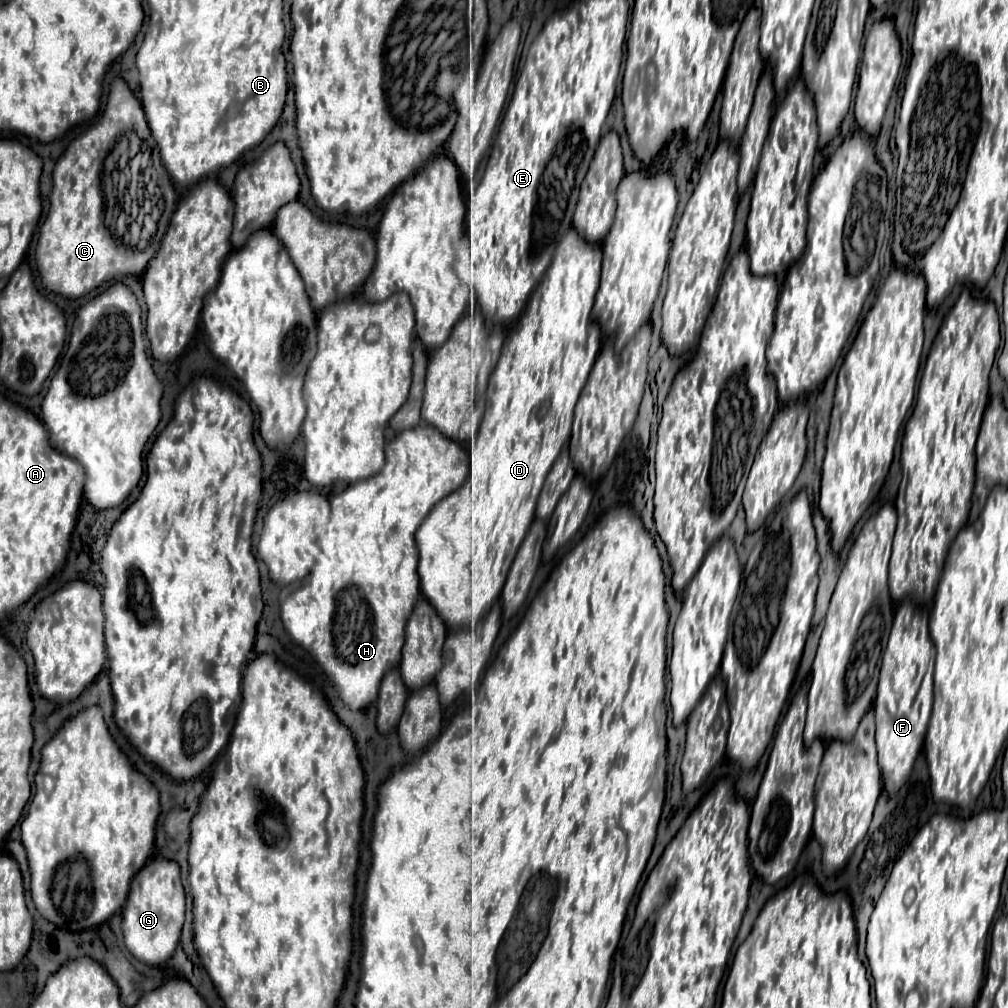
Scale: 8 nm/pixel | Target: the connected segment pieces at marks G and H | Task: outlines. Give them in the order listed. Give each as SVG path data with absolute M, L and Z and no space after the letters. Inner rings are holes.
M151 859L131 881L129 897L123 907L123 935L127 949L149 965L165 963L179 941L185 919L185 891L181 885L181 867L171 859Z
M431 425L405 429L385 445L385 465L377 475L351 483L331 499L329 527L313 569L307 573L305 581L281 589L279 601L285 629L293 641L315 655L323 671L331 677L343 703L351 709L365 709L371 705L377 699L383 675L393 665L399 665L405 643L405 623L421 597L415 531L441 499L463 485L467 473L469 455L461 443L441 437Z

